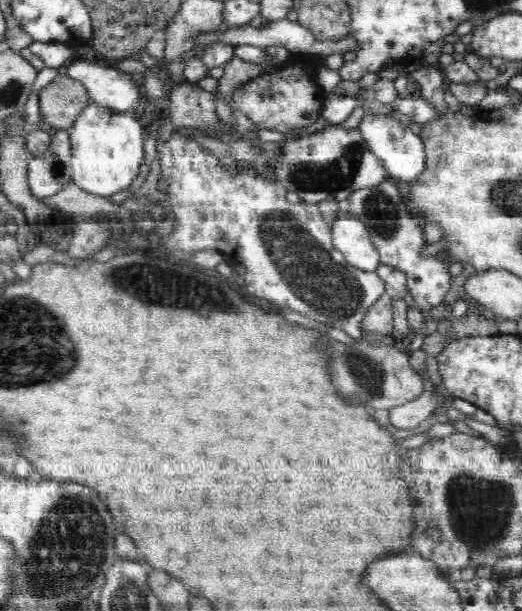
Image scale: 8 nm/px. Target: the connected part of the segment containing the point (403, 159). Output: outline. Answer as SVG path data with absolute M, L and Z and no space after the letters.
M365 111L357 129L369 148L372 149L373 155L382 161L389 177L398 179L400 182L410 183L425 174L426 151L423 140L419 135L410 131L408 125L394 119L388 112L380 115Z

